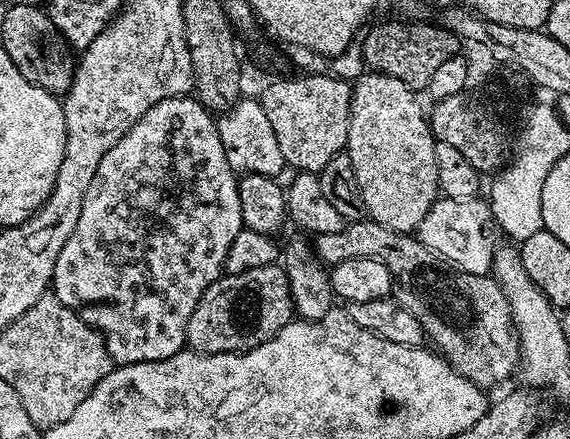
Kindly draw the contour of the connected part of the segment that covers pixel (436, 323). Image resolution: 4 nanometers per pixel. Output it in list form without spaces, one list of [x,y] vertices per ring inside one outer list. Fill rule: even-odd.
[[[370,219],[348,221],[345,227],[341,227],[341,231],[316,236],[313,248],[316,257],[327,267],[345,263],[345,259],[352,256],[377,259],[377,263],[383,264],[391,276],[393,300],[401,307],[405,307],[405,311],[409,311],[409,315],[413,315],[417,323],[421,323],[424,338],[428,342],[432,341],[430,344],[434,346],[439,356],[480,389],[491,391],[494,385],[513,377],[519,364],[519,339],[511,324],[511,308],[505,299],[505,291],[501,291],[494,276],[482,277],[472,273],[461,273],[448,265],[442,257],[429,251],[429,247],[422,245],[412,234],[398,233]]]

